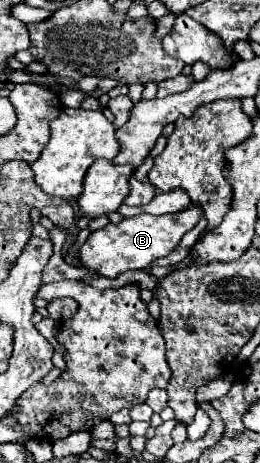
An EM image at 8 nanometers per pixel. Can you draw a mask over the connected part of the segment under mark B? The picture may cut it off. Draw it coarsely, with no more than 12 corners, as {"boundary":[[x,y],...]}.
{"boundary":[[139,214],[93,232],[81,266],[107,278],[169,256],[203,216]]}

